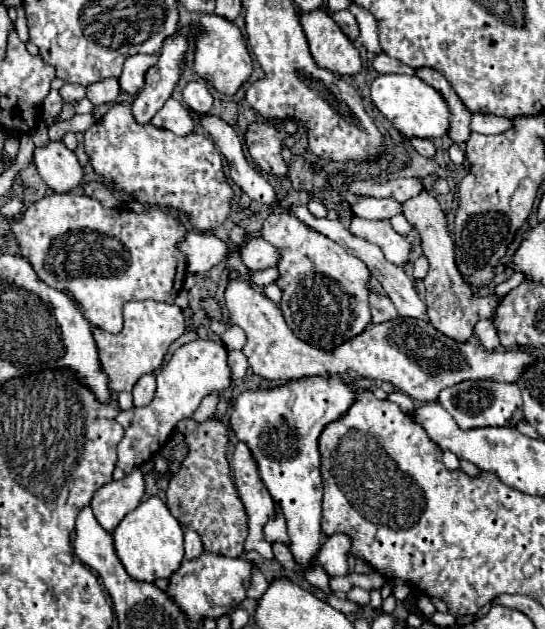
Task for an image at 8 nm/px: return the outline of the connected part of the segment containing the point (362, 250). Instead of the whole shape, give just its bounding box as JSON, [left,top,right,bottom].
[287,205,427,321]

